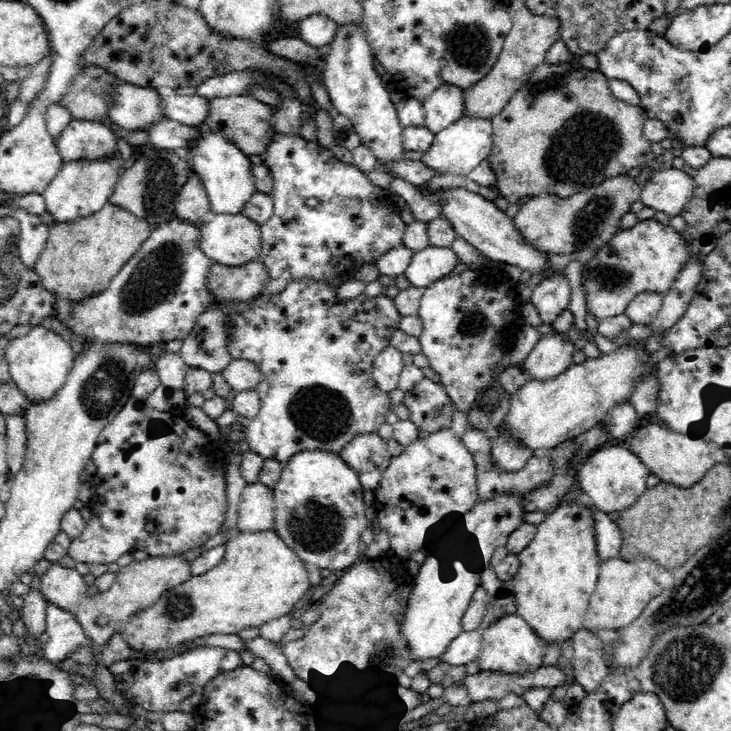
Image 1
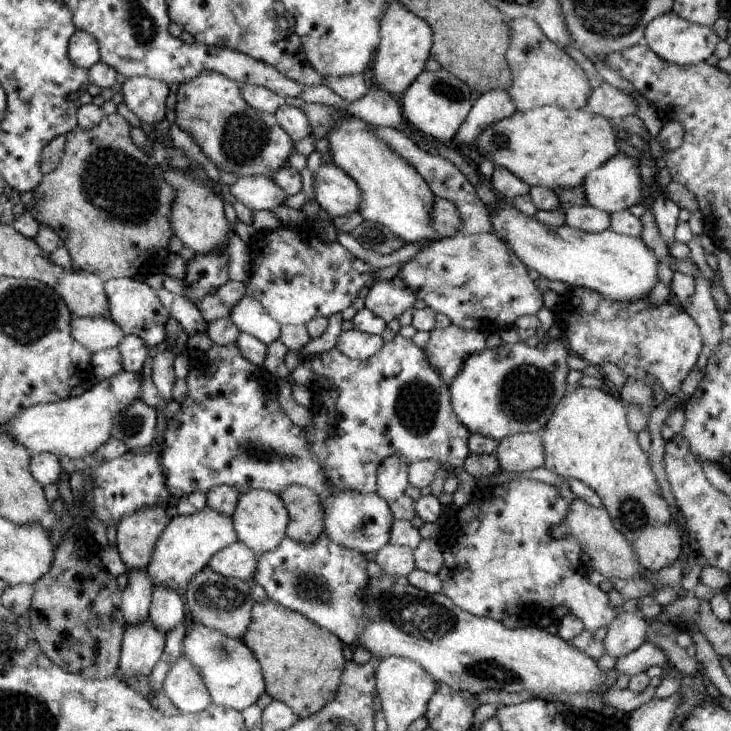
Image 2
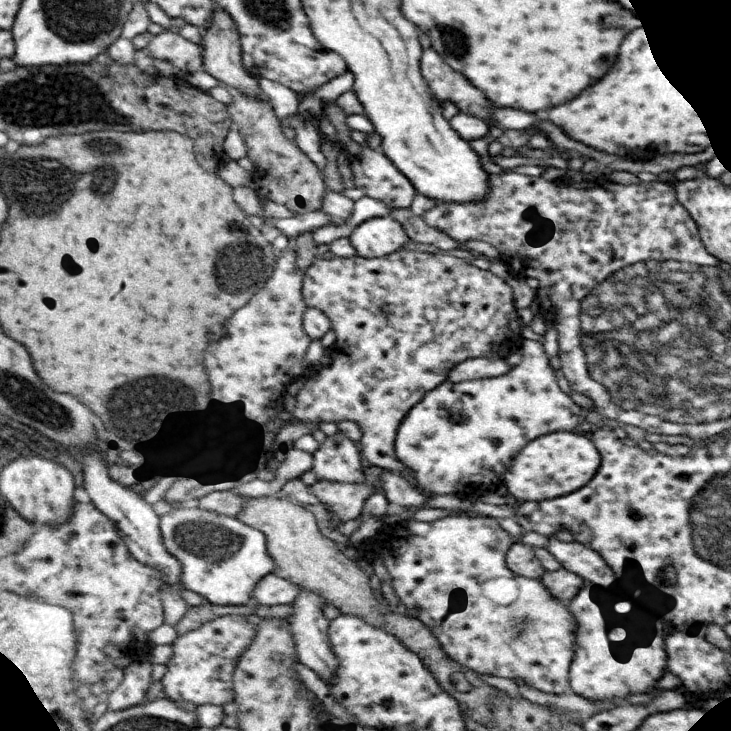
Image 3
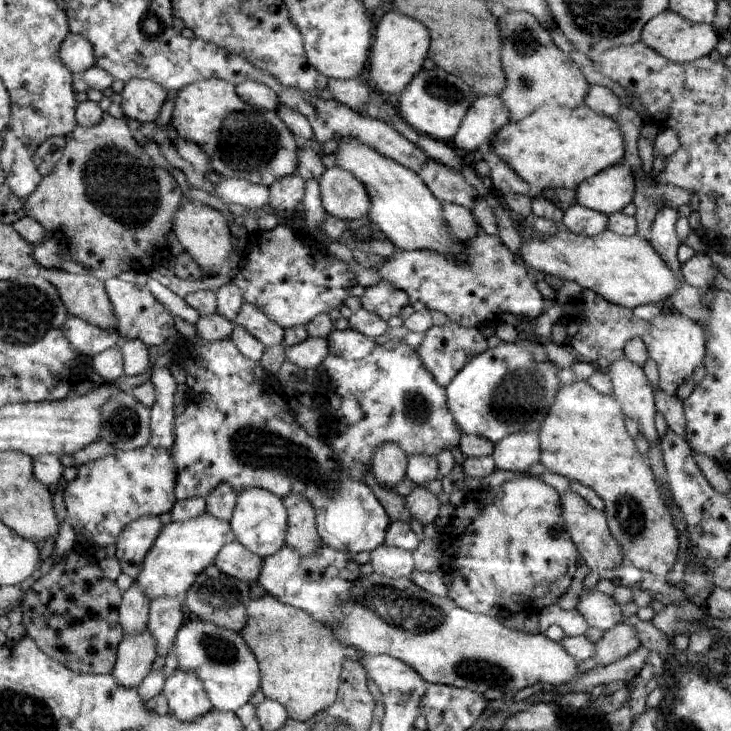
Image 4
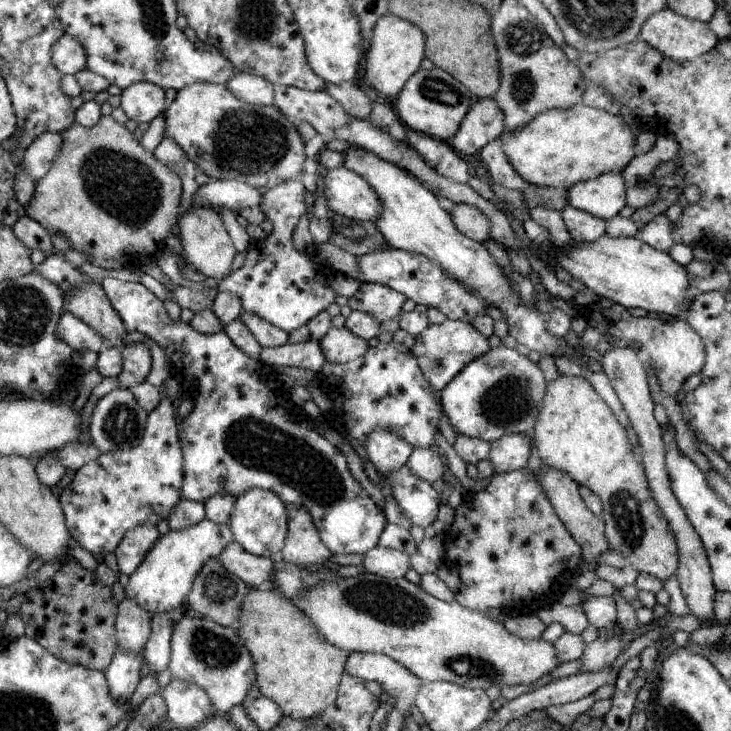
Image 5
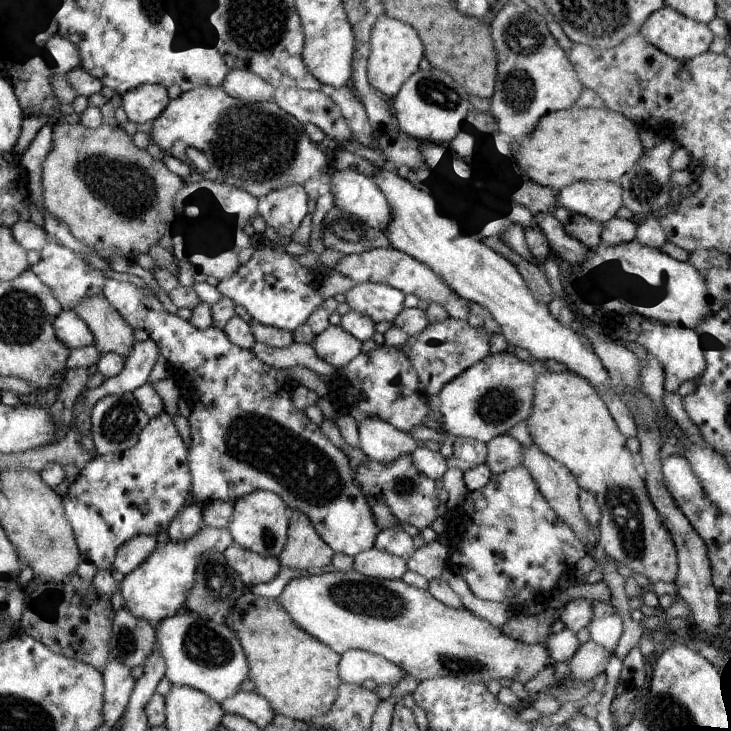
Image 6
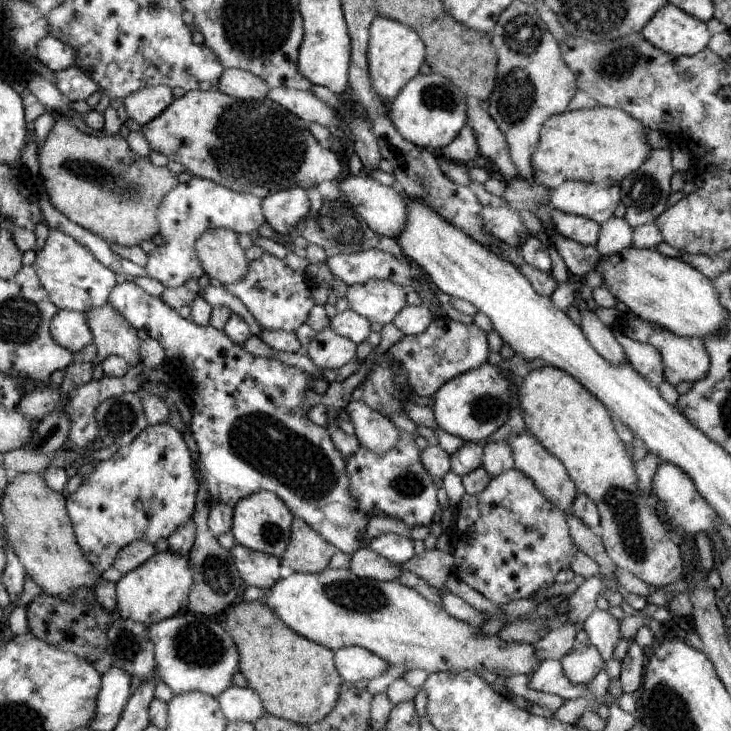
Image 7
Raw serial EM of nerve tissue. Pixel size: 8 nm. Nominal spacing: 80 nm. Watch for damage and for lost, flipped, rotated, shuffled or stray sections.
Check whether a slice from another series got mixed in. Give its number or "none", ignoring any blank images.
3

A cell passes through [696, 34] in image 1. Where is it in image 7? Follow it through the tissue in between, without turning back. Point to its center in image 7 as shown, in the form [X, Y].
[0, 120]

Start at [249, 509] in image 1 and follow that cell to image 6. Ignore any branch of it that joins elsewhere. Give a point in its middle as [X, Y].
[503, 455]

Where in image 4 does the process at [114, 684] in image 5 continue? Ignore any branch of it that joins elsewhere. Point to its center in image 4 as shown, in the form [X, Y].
[133, 664]

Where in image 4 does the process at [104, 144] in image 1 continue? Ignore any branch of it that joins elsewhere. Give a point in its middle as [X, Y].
[188, 700]

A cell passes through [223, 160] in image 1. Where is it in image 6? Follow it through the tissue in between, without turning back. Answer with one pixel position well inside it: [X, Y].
[157, 590]

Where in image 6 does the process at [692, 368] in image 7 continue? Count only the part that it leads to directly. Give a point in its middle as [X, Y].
[680, 352]

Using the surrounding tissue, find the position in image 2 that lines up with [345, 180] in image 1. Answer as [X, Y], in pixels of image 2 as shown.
[186, 415]

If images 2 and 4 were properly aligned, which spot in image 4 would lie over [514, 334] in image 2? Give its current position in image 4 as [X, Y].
[514, 334]

